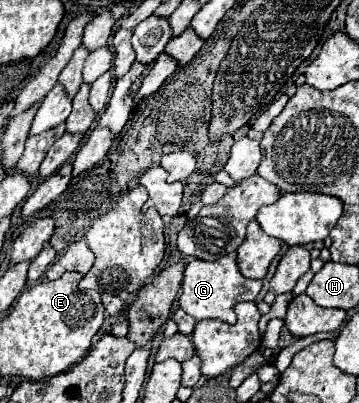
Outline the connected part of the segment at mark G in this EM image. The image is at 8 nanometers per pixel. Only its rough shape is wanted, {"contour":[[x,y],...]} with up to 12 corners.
{"contour":[[233,254],[191,260],[179,308],[195,320],[235,324],[233,306],[261,280],[241,276]]}

